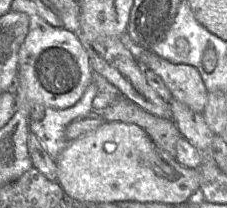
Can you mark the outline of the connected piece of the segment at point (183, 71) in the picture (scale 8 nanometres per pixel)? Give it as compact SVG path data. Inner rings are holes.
M132 49L134 58L144 69L160 76L175 100L191 110L202 113L208 100L208 91L198 70L187 64L174 64L151 49Z

